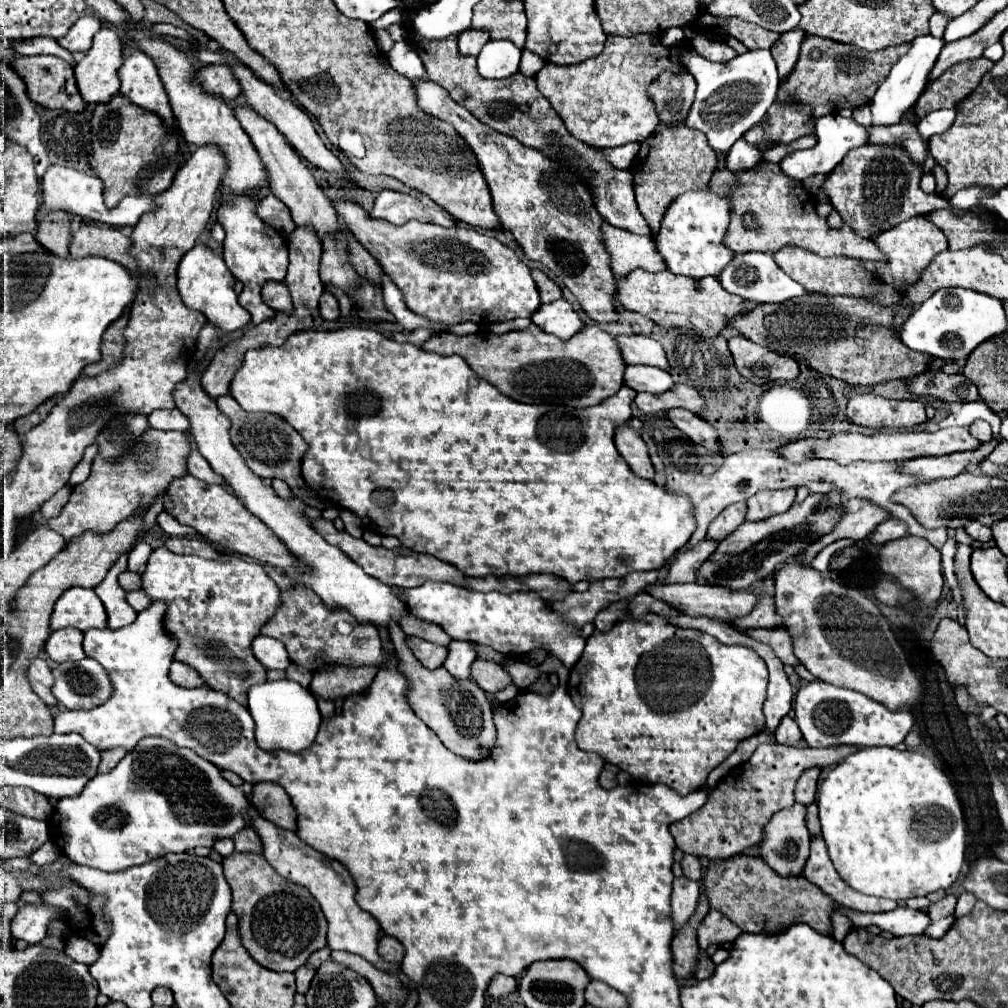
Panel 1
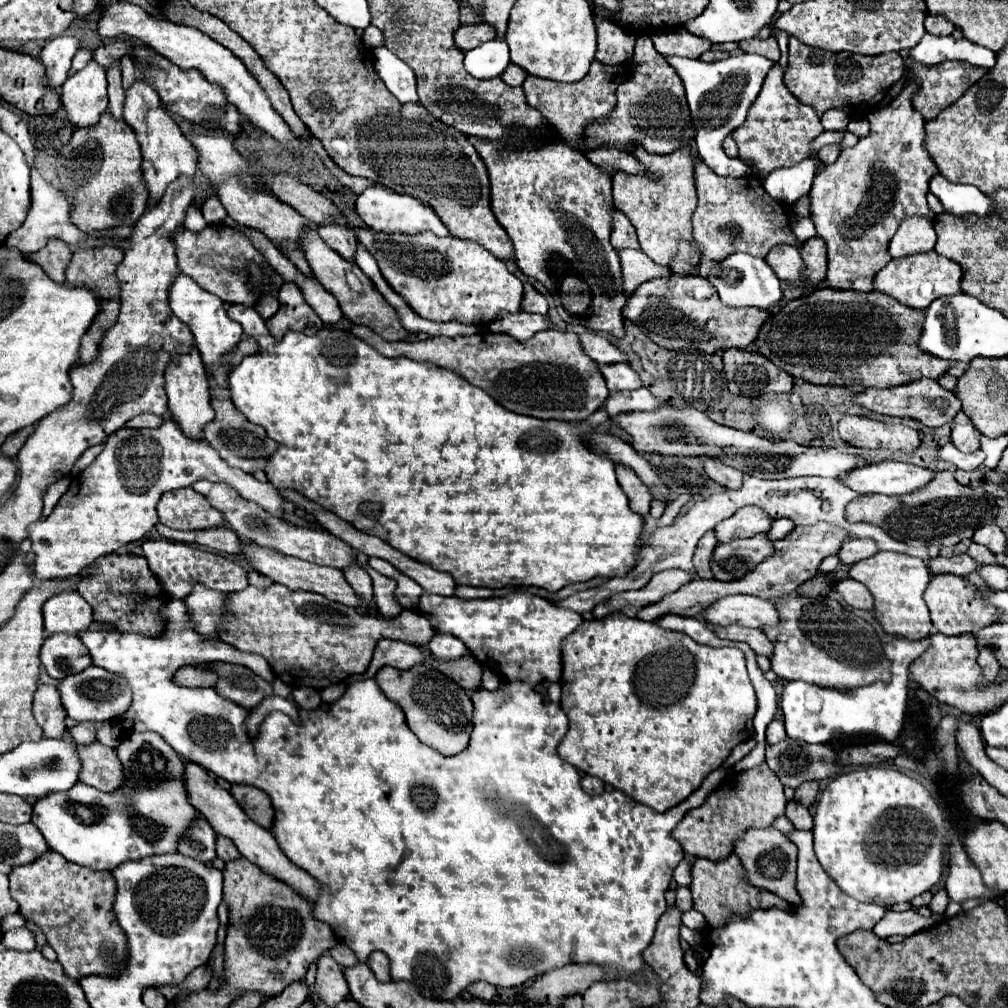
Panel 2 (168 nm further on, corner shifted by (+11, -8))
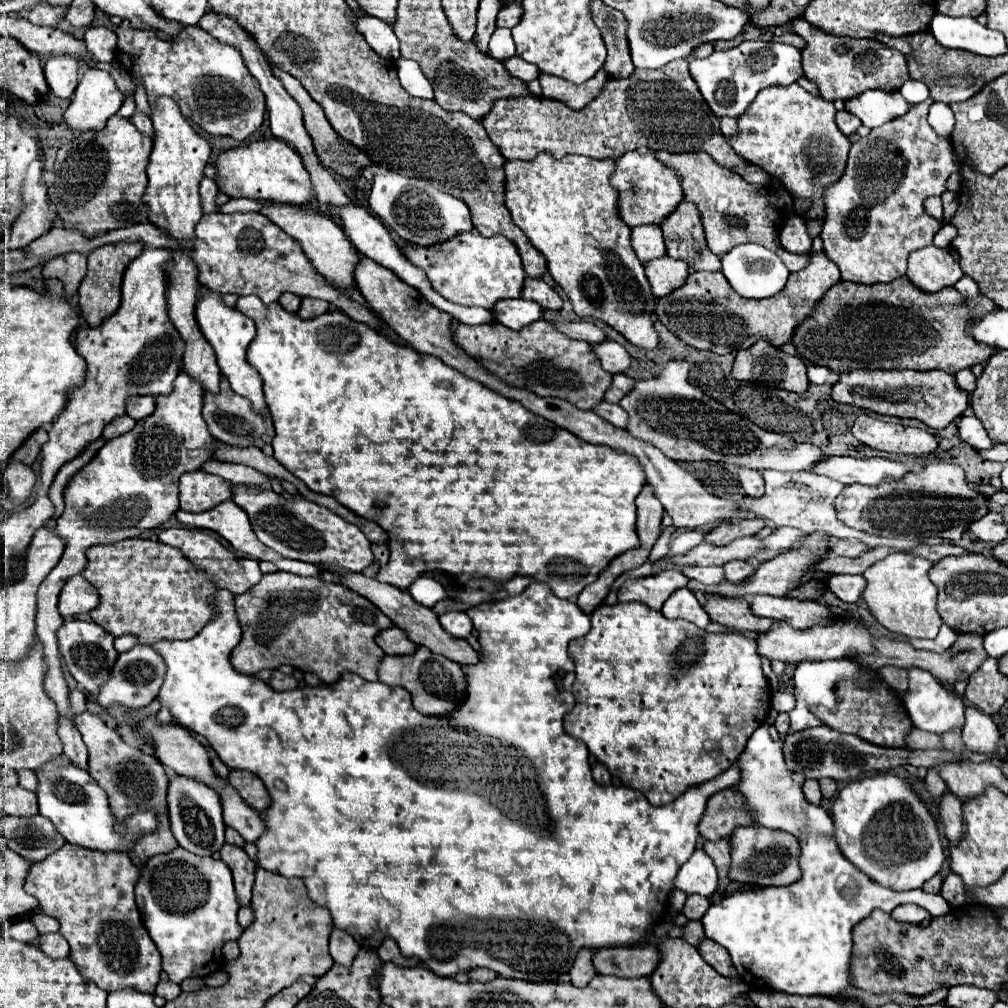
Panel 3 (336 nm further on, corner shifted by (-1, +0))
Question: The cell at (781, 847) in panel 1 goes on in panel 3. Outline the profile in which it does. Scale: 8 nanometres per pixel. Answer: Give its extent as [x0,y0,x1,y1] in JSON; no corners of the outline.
[728,826,802,886]

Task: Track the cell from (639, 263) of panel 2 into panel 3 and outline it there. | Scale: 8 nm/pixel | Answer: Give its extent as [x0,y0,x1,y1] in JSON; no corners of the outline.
[644,256,688,298]

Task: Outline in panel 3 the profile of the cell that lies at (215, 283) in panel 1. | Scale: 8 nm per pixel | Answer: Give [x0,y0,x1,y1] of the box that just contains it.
[196,288,268,416]

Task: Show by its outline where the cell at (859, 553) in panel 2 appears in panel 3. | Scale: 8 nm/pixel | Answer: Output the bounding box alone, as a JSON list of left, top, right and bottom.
[828,540,868,558]

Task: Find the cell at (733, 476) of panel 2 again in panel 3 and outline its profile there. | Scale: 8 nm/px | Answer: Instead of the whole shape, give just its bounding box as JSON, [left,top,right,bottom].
[738,468,764,498]

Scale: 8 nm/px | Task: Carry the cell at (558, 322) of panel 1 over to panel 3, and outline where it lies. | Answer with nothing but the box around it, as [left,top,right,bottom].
[492,298,542,330]

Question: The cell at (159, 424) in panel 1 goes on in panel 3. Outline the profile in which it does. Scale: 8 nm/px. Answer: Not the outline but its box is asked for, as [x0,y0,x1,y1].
[126,396,156,420]

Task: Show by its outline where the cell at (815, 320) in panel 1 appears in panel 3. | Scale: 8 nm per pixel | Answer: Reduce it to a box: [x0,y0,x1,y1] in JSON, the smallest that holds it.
[792,276,998,374]

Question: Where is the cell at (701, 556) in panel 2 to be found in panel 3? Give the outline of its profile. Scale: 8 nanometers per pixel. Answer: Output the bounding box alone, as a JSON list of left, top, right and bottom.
[724,560,756,584]

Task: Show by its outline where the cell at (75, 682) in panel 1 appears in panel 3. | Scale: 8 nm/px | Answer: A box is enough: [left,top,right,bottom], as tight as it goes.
[92,644,166,708]

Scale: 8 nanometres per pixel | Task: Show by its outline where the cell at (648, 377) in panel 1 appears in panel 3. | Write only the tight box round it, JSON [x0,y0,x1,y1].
[592,340,630,374]

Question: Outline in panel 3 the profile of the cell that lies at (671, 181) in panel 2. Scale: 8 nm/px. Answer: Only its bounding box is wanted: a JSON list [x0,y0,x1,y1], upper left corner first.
[660,200,720,272]

